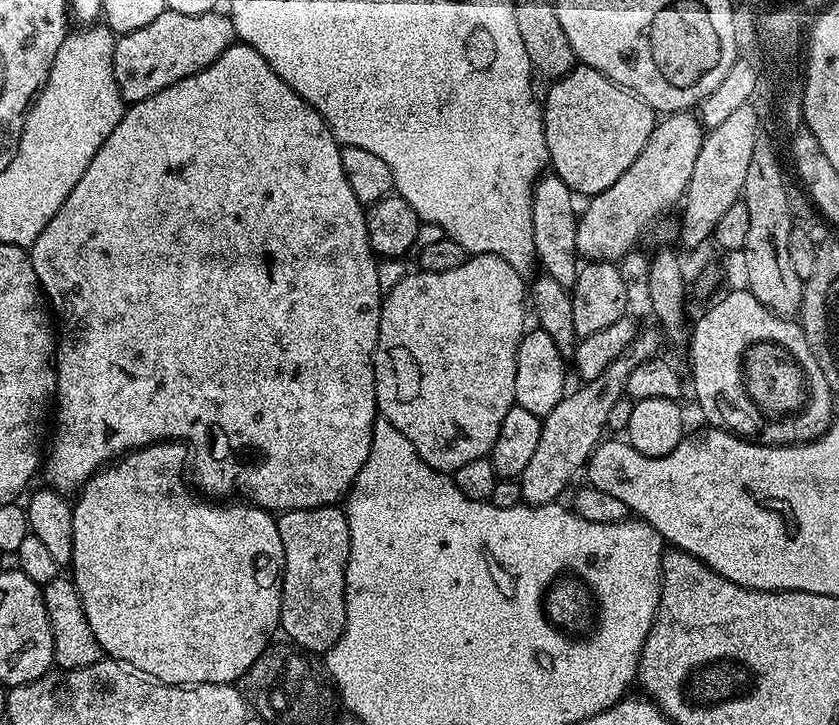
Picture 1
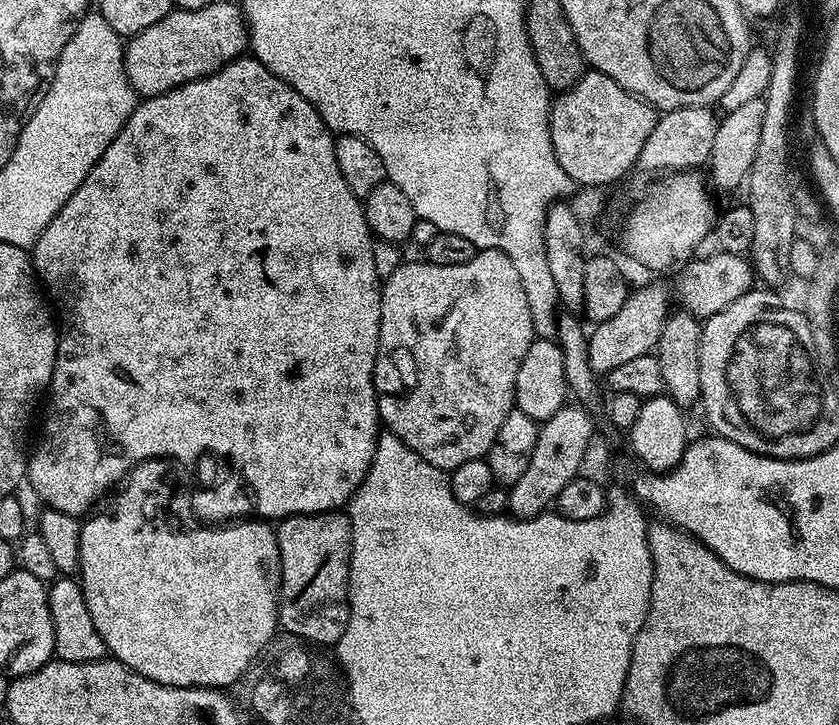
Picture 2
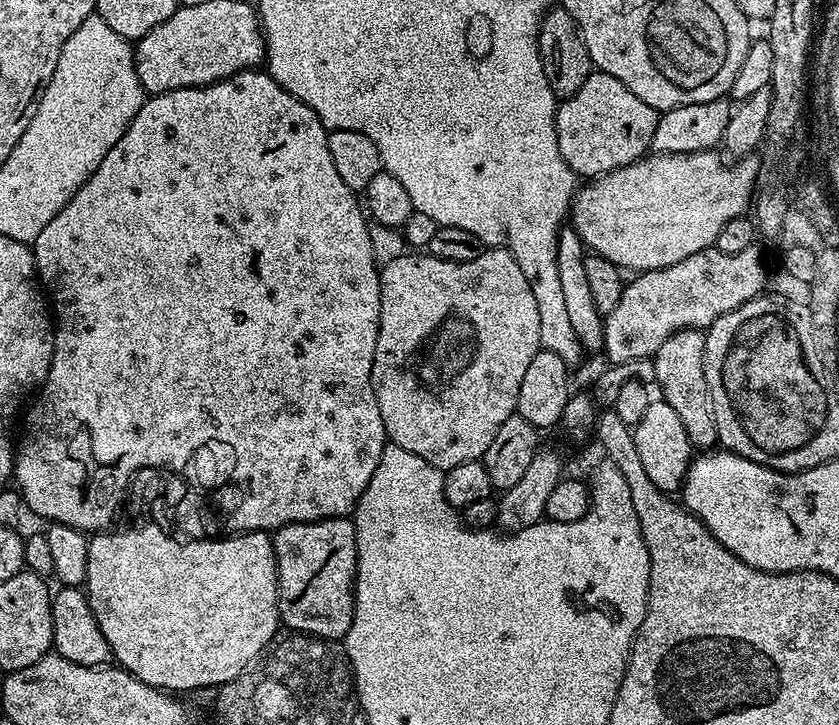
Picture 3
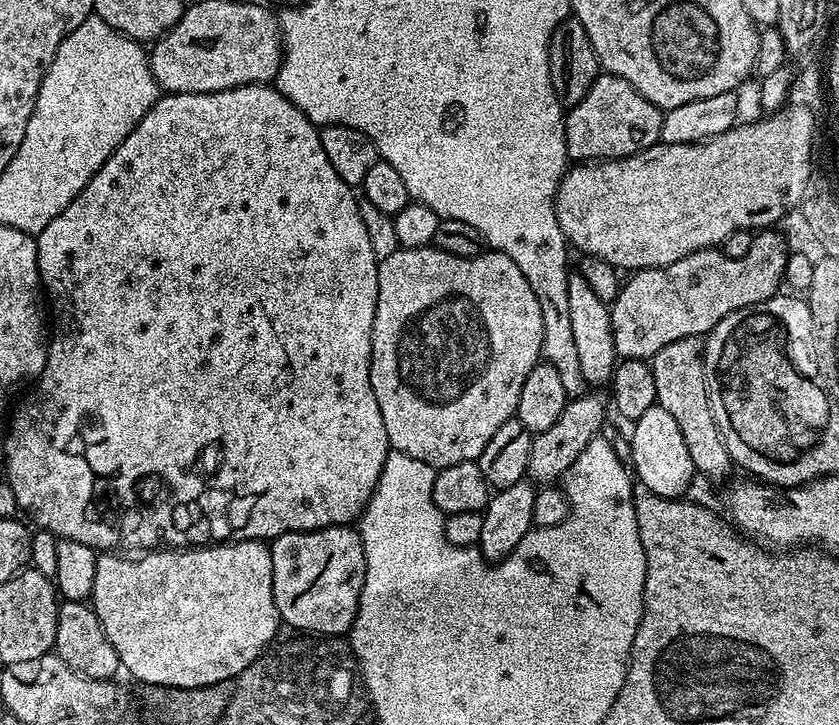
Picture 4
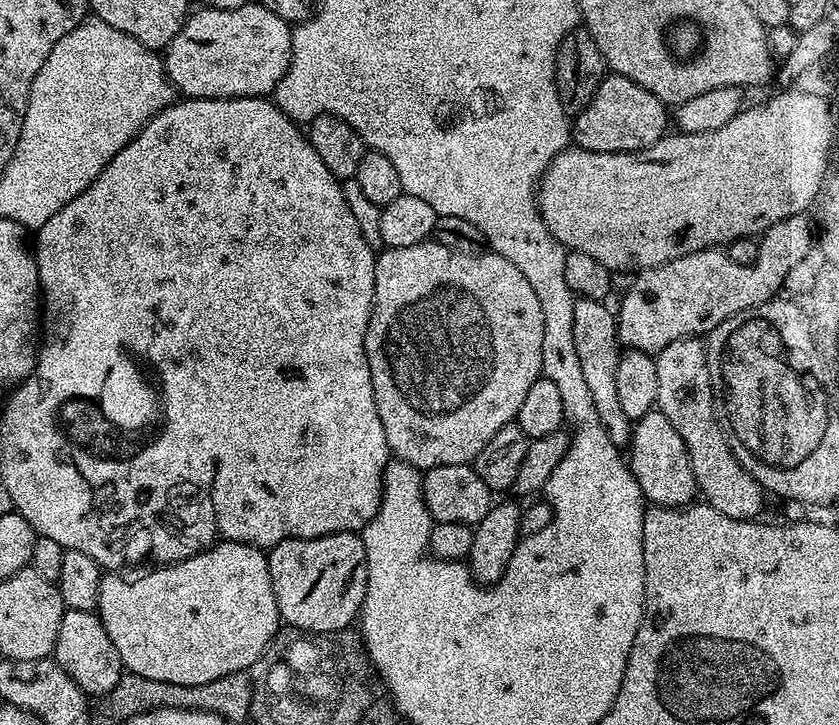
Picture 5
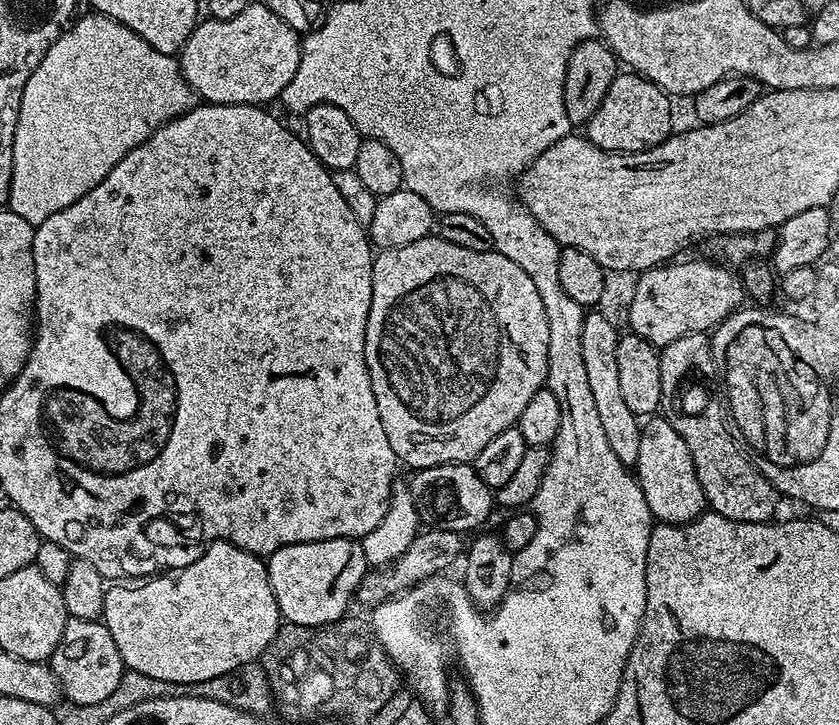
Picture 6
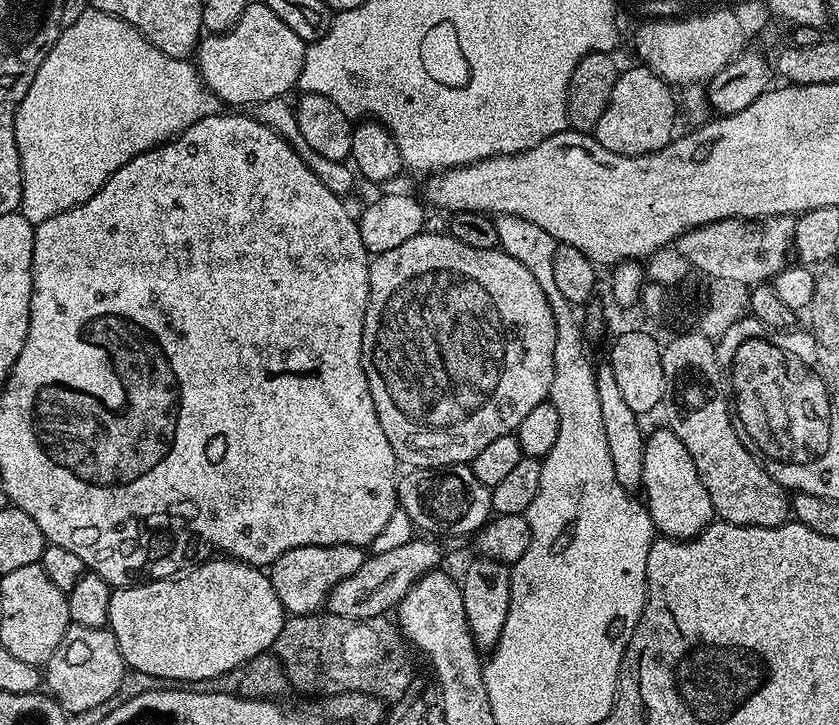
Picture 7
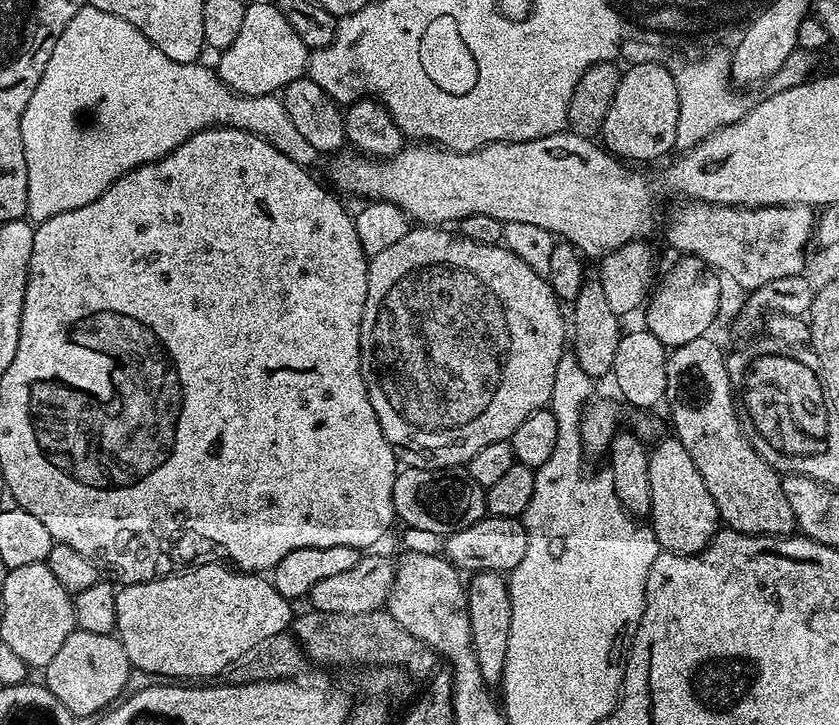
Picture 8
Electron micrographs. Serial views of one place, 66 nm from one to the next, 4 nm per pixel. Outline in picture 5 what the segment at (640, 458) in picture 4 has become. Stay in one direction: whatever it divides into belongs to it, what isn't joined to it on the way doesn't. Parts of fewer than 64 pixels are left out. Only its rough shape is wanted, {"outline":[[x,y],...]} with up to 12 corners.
{"outline":[[658,410],[633,423],[630,467],[649,505],[682,508],[696,479]]}

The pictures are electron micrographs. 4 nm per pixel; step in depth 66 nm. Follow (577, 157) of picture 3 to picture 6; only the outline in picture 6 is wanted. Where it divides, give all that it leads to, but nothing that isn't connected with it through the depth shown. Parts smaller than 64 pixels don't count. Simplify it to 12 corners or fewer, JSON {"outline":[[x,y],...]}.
{"outline":[[621,71],[586,125],[607,152],[673,135],[668,93]]}

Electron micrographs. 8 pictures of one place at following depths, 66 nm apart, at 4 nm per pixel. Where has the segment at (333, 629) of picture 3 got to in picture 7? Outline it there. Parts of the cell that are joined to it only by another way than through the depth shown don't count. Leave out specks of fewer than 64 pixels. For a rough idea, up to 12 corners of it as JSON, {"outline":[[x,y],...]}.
{"outline":[[355,544],[298,546],[270,565],[285,613],[308,616],[365,558]]}

